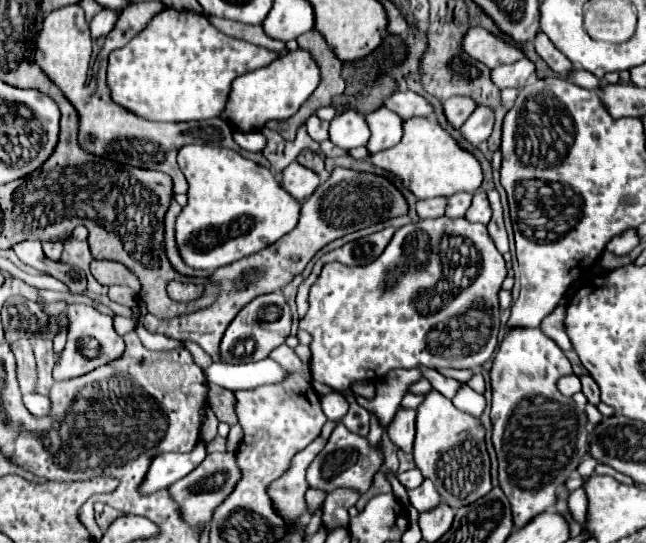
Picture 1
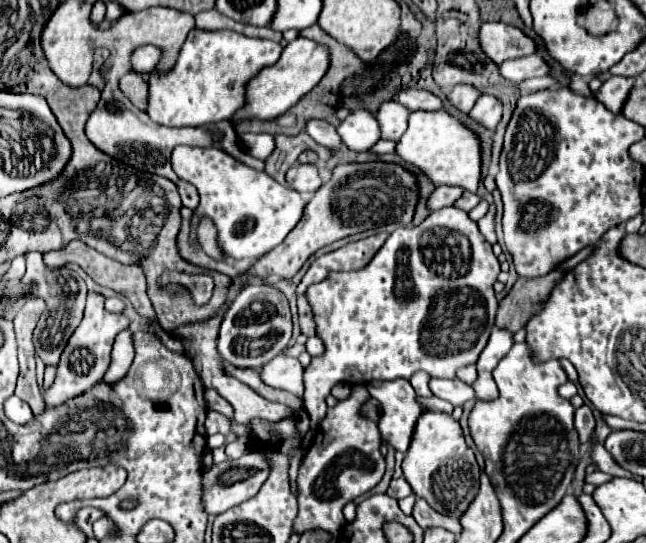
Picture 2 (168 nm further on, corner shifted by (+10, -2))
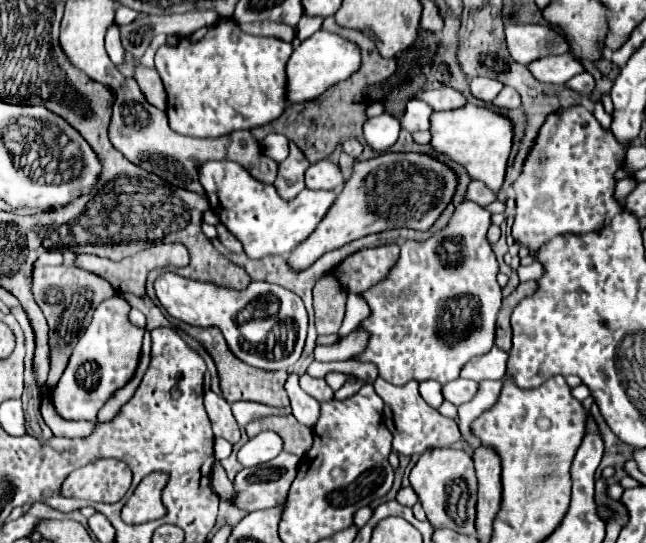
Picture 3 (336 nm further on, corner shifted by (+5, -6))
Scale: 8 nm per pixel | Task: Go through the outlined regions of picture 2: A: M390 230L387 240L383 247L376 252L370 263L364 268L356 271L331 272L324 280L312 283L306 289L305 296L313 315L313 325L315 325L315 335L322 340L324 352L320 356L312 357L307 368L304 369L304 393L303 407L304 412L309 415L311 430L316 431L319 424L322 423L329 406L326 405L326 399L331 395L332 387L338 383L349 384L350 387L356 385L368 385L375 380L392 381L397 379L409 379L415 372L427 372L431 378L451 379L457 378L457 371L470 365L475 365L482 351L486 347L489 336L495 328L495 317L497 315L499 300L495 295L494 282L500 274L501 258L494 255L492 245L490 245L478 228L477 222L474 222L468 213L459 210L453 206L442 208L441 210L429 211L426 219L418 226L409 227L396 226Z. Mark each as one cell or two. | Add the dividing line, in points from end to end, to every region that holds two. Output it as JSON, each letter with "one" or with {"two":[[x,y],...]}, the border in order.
{"A":"one"}

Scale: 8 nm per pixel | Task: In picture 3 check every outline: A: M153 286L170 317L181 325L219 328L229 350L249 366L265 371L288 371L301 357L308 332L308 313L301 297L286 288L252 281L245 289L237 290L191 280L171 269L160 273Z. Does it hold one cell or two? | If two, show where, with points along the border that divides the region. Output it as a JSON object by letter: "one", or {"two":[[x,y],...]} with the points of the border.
{"A":"one"}

